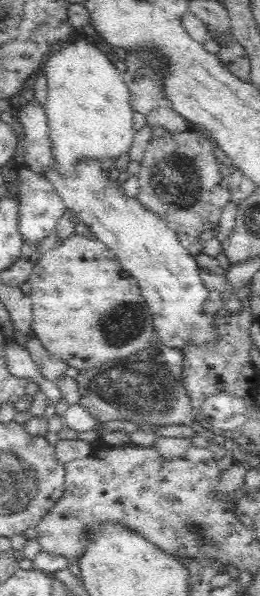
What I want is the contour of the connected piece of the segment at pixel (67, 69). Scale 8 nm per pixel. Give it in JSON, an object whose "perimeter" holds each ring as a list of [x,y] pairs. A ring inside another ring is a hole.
{"perimeter":[[[69,38],[45,58],[39,72],[46,76],[45,109],[60,165],[68,168],[78,157],[118,158],[132,147],[131,92],[123,73],[88,40]]]}

